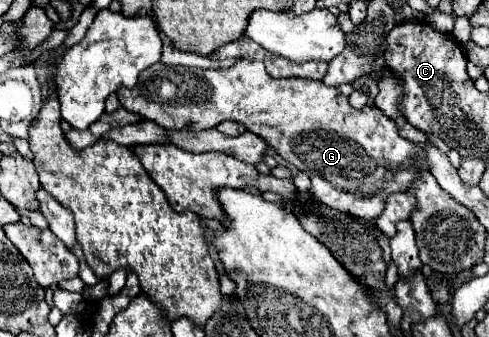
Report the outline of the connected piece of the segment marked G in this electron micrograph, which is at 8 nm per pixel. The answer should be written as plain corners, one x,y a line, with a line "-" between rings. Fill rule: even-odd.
238,60
234,66
218,70
166,66
164,62
158,62
156,66
150,66
148,70
144,70
144,74
140,74
132,90
120,86
116,94
126,110
140,114
146,120
152,120
168,130
180,130
180,126
188,124
192,124
194,130
208,130
226,120
242,122
278,156
282,156
298,170
308,172
312,180
312,194
316,200
366,222
368,218
374,220
376,216
380,216
380,212
384,210
384,202
392,192
406,192
408,186
412,186
418,170
428,170
424,150
400,138
396,124
376,106
364,106
358,112
336,88
306,78
272,78
268,76
262,62

